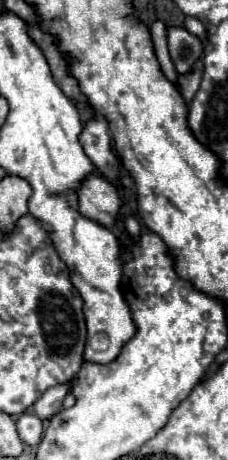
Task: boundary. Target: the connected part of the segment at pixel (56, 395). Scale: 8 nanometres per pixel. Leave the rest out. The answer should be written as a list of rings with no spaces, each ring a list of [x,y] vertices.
[[[57,385],[57,387],[51,387],[47,389],[39,401],[35,401],[33,405],[33,411],[39,419],[51,419],[55,413],[59,413],[61,409],[61,403],[65,399],[65,395],[69,393],[69,387],[67,385]]]

